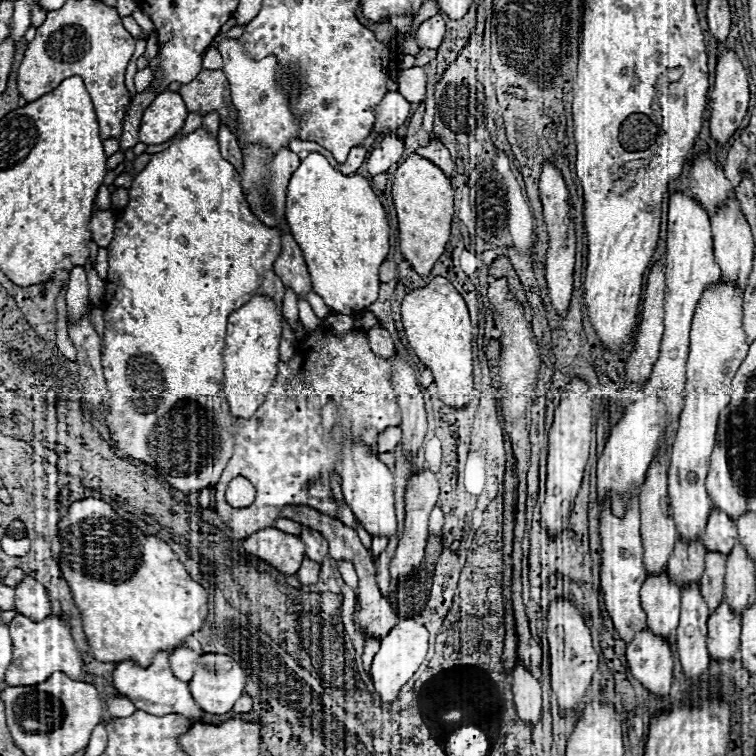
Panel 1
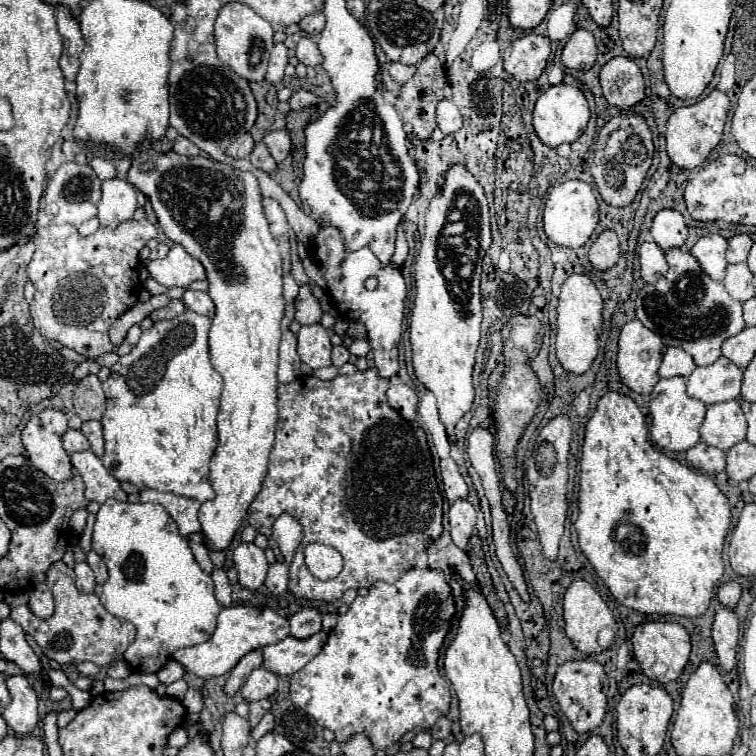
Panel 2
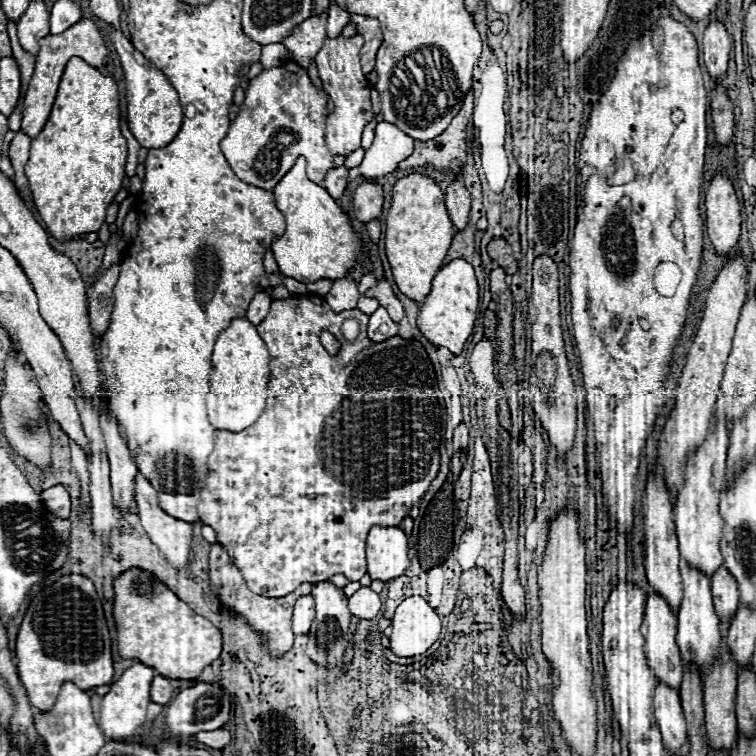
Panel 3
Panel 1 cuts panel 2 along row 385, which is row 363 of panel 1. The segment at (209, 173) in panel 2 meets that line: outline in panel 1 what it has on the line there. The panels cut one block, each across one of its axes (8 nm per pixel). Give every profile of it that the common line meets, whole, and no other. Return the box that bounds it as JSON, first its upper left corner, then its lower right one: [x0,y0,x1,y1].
[222,294,282,420]

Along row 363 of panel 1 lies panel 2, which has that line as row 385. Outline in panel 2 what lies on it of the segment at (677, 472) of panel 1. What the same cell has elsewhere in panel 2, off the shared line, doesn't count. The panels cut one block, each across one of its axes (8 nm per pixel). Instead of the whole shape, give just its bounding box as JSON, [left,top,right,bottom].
[688,358,742,406]

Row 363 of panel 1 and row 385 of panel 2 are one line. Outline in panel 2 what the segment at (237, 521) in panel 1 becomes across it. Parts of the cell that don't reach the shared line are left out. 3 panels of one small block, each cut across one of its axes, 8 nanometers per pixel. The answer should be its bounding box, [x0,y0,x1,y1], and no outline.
[248,368,442,604]

